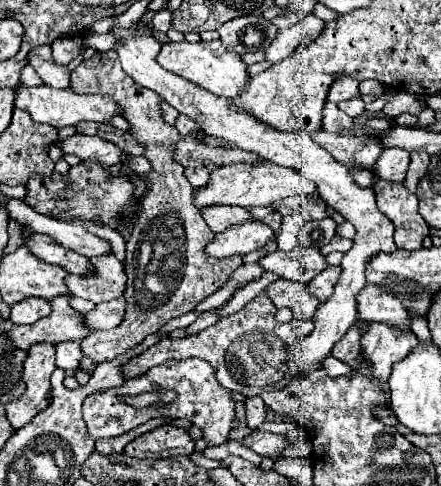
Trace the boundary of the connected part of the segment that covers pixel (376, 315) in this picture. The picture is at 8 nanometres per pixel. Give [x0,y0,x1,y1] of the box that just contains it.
[358,285,412,331]

